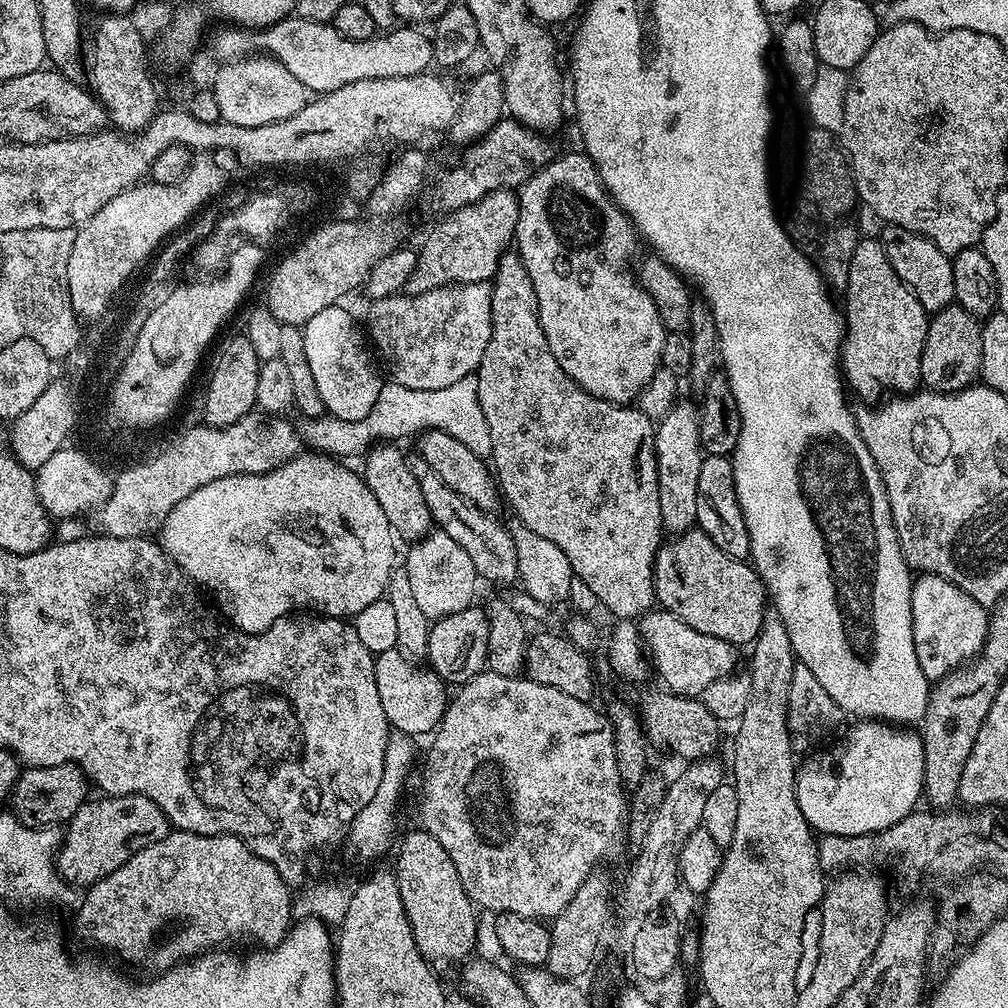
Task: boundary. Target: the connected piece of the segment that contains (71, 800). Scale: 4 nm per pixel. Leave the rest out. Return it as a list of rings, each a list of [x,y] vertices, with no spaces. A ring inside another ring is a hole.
[[[76,764],[62,766],[25,767],[21,771],[10,797],[10,812],[31,828],[51,828],[67,825],[74,813],[89,799],[90,781]]]

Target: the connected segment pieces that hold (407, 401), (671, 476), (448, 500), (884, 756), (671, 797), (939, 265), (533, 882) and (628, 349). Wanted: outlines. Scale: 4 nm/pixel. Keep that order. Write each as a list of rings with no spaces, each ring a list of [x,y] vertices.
[[[475,375],[462,378],[462,382],[454,382],[454,386],[446,386],[442,390],[410,390],[395,382],[384,382],[378,390],[378,402],[374,402],[374,410],[370,410],[366,418],[350,422],[325,414],[311,417],[305,424],[308,425],[304,432],[302,428],[303,439],[312,440],[313,449],[333,458],[360,458],[377,442],[400,442],[403,436],[408,436],[411,432],[419,434],[430,428],[442,430],[450,434],[450,438],[458,438],[458,442],[462,442],[462,446],[469,450],[474,450],[474,454],[485,458],[492,455],[490,426],[486,426],[486,414],[482,414],[482,406],[478,403],[478,382]]]
[[[695,403],[673,404],[656,424],[656,465],[658,466],[658,506],[660,523],[668,534],[687,532],[696,524],[698,514],[698,470],[704,456],[700,447],[700,418]]]
[[[419,454],[408,456],[410,470],[414,470],[414,478],[418,478],[418,486],[426,498],[426,506],[430,506],[433,525],[439,531],[450,534],[462,550],[474,562],[474,570],[481,581],[493,580],[496,584],[516,584],[518,580],[518,553],[515,549],[514,538],[508,532],[507,523],[491,512],[483,512],[477,504],[472,504],[462,494],[450,490],[446,482],[423,460]]]
[[[866,718],[853,724],[845,740],[805,755],[804,764],[802,760],[796,769],[798,810],[809,828],[826,836],[881,832],[909,816],[922,800],[924,744],[920,732]]]
[[[705,758],[702,760],[691,761],[687,765],[688,768],[676,781],[672,780],[665,790],[665,797],[662,804],[658,807],[657,813],[654,814],[653,825],[647,832],[647,839],[644,840],[643,849],[638,857],[633,859],[628,865],[628,877],[624,880],[624,885],[618,888],[618,896],[620,892],[620,908],[628,916],[636,916],[635,918],[643,918],[649,912],[659,912],[665,907],[664,904],[676,892],[676,887],[681,887],[680,878],[680,851],[686,842],[686,838],[690,838],[690,834],[694,834],[694,830],[702,827],[702,810],[713,790],[718,790],[718,786],[725,783],[726,772],[720,769],[720,764],[716,758]]]
[[[884,224],[881,229],[878,239],[886,250],[890,266],[894,266],[894,274],[898,274],[898,278],[902,278],[902,282],[916,295],[925,312],[940,312],[954,303],[954,270],[950,257],[942,254],[942,250],[938,250],[938,246],[934,246],[934,242],[922,234],[911,232],[897,224]]]
[[[491,670],[479,672],[473,680],[459,685],[449,699],[444,717],[440,719],[440,727],[431,737],[432,749],[428,752],[428,769],[424,772],[424,801],[420,804],[420,820],[424,823],[421,824],[423,831],[436,836],[438,842],[442,842],[442,850],[450,854],[450,862],[454,862],[454,870],[458,870],[458,878],[462,878],[462,886],[477,909],[485,908],[491,914],[513,912],[539,921],[543,921],[544,916],[558,916],[574,898],[582,882],[597,871],[596,863],[611,850],[612,843],[621,839],[626,821],[626,789],[618,774],[612,724],[607,715],[601,709],[599,712],[594,705],[587,700],[570,698],[570,694],[554,690],[554,686],[539,684],[523,675],[503,676]]]
[[[583,151],[568,152],[565,156],[557,155],[545,168],[539,168],[536,173],[519,189],[520,209],[518,210],[518,226],[514,237],[514,248],[520,260],[526,266],[526,274],[530,274],[530,282],[534,286],[534,294],[538,302],[538,318],[542,330],[546,334],[546,342],[550,346],[550,354],[558,358],[558,366],[582,386],[590,394],[594,394],[603,400],[609,400],[612,404],[631,405],[640,395],[640,391],[648,385],[650,378],[654,378],[657,368],[661,367],[660,355],[662,354],[662,342],[664,341],[664,319],[654,306],[652,296],[640,287],[635,275],[633,275],[632,247],[638,241],[638,233],[631,220],[628,219],[620,207],[613,202],[611,194],[604,188],[600,180],[598,170],[594,162]]]

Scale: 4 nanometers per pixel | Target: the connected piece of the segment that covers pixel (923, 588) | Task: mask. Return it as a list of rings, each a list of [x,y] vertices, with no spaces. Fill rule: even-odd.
[[[917,575],[912,586],[912,625],[914,650],[918,653],[922,674],[935,682],[975,660],[986,642],[989,615],[985,605],[974,602],[954,582],[941,576]]]

